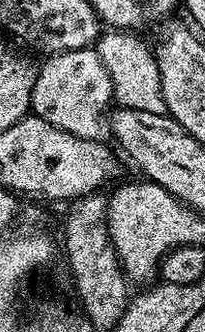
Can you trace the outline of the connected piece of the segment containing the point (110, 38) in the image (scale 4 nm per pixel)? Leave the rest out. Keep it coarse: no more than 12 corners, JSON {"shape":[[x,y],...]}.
{"shape":[[124,29],[94,49],[121,107],[166,112],[156,52]]}

